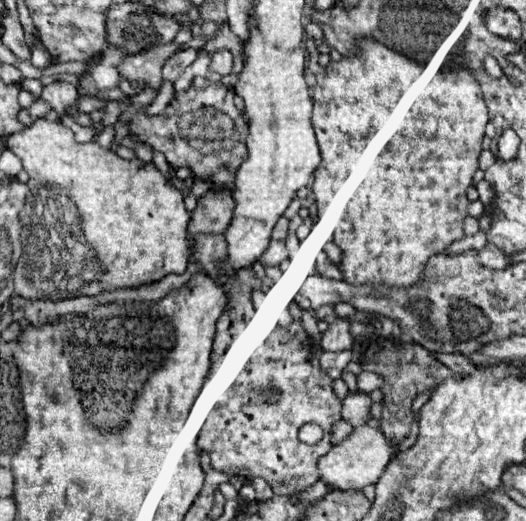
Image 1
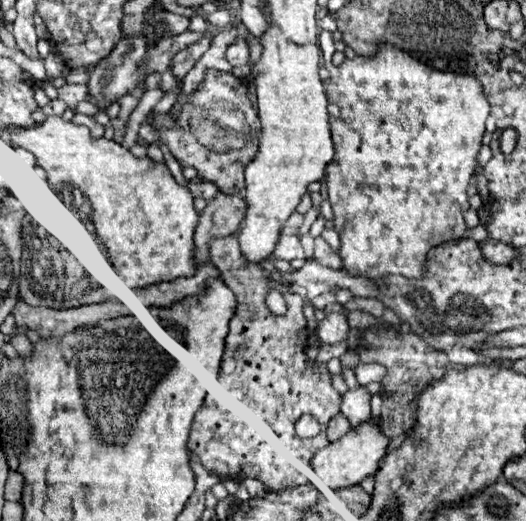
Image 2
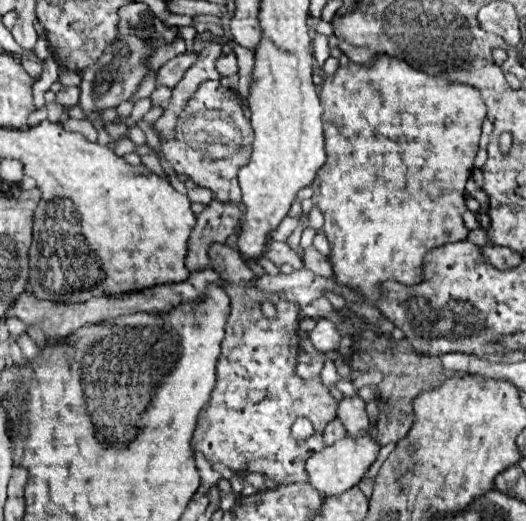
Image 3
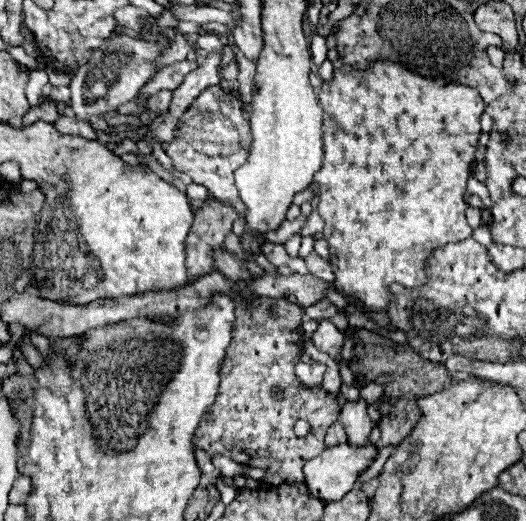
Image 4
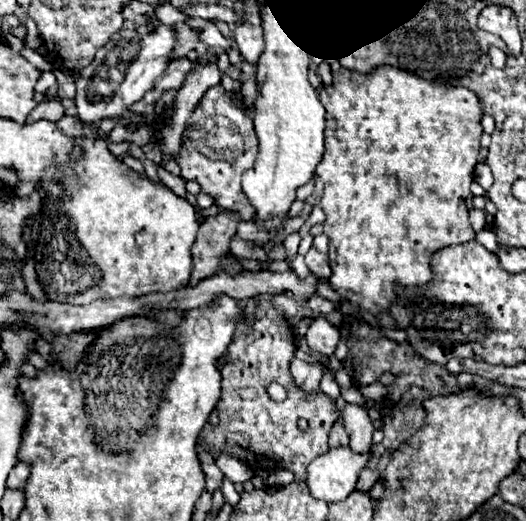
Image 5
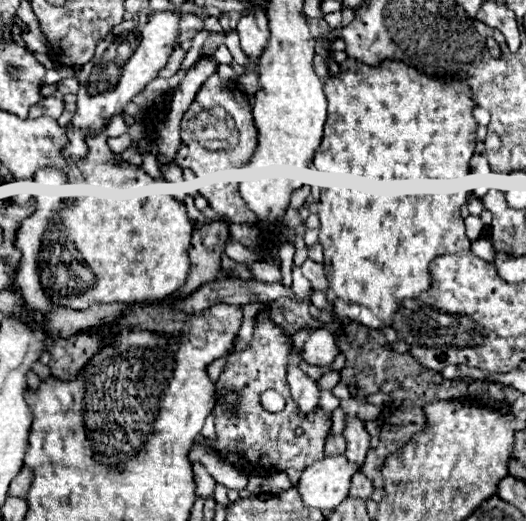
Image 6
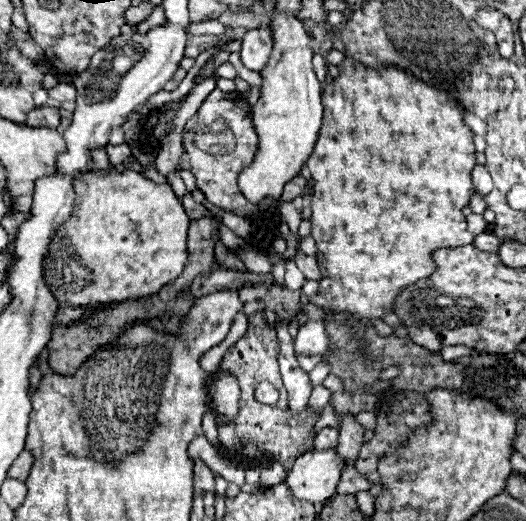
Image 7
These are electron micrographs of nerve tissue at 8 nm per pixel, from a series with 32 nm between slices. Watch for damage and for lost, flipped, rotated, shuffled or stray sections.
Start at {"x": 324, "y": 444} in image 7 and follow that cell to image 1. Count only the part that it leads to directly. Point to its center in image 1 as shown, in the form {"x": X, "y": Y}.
{"x": 341, "y": 430}

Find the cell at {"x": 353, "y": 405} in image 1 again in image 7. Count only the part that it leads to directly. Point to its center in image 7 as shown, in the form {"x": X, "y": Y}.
{"x": 351, "y": 435}

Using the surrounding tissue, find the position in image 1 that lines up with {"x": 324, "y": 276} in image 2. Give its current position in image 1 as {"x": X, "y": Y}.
{"x": 324, "y": 288}

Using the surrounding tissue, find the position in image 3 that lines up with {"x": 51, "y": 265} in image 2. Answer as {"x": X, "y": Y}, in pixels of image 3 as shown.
{"x": 59, "y": 258}

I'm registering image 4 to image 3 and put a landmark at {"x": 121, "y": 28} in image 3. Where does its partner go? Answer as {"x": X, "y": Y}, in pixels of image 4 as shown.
{"x": 115, "y": 31}

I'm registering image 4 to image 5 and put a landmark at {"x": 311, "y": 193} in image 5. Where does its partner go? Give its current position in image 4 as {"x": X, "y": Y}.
{"x": 307, "y": 199}

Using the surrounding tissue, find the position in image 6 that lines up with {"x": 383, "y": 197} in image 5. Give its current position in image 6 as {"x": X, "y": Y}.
{"x": 379, "y": 205}

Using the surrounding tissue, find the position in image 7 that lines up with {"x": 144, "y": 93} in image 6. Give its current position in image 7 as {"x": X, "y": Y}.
{"x": 144, "y": 105}

